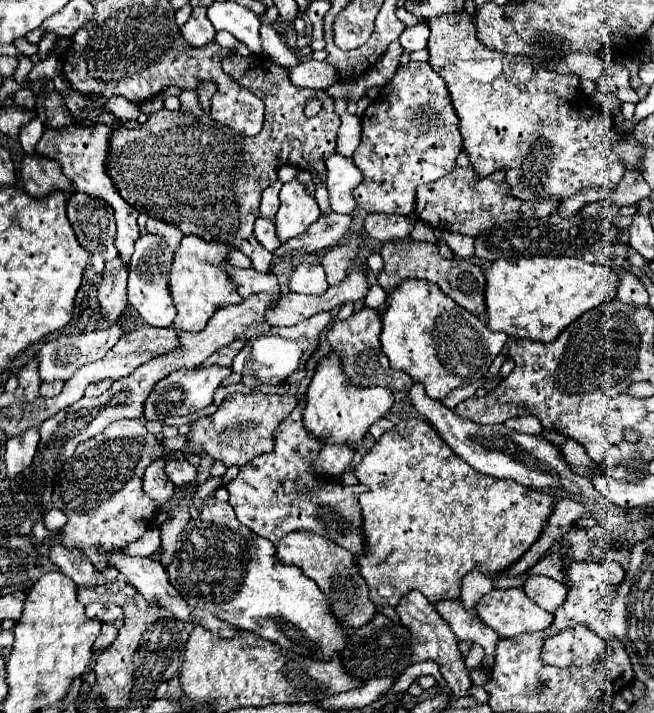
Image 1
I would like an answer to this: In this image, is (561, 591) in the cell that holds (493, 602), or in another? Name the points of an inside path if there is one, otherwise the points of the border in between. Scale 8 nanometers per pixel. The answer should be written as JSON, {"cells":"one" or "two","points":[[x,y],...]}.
{"cells":"two","points":[[523,587],[525,594],[537,606],[544,608],[547,612],[554,613]]}

